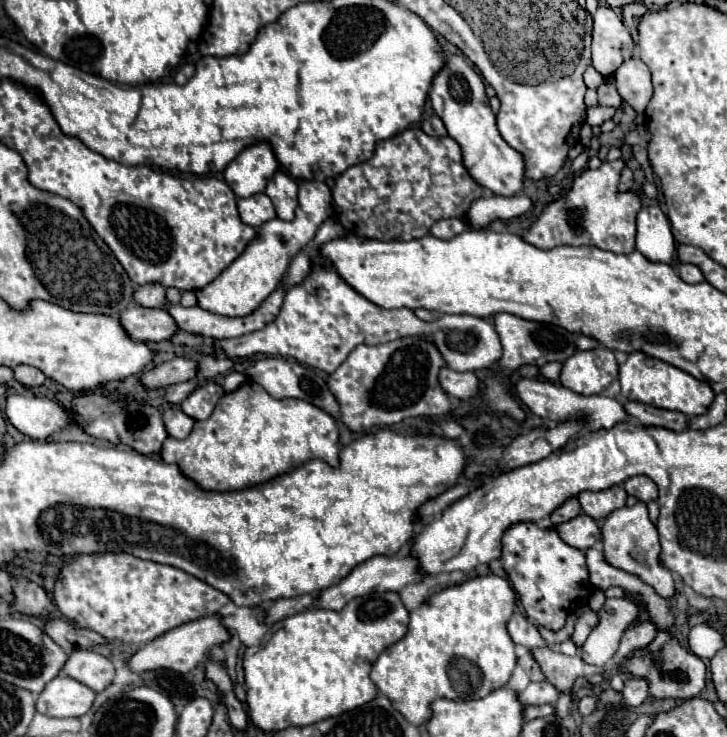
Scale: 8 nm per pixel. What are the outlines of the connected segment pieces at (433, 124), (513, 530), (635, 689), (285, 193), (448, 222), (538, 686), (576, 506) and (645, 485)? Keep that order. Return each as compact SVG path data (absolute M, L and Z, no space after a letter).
M432 116L432 118L424 120L424 122L422 122L422 130L424 130L426 134L430 134L432 138L446 136L446 128L444 128L444 124L442 124L442 120L440 120L438 116Z
M518 522L506 530L502 536L502 566L528 618L550 630L560 630L574 606L586 604L594 588L588 580L584 552L566 544L556 528L540 528L534 522Z
M628 678L624 682L624 690L622 690L622 698L626 708L636 708L640 706L648 696L648 682L646 680L636 680L636 678Z
M278 170L272 176L272 180L268 182L264 192L272 200L278 218L282 218L282 220L292 220L294 218L294 210L298 206L298 200L296 200L298 184L290 174L286 174L284 170Z
M444 218L444 220L438 220L430 228L430 234L436 238L442 238L442 240L450 240L450 238L458 236L460 232L464 232L466 228L468 228L468 224L458 220L458 218Z
M542 680L542 682L530 682L526 690L522 690L518 694L520 702L522 704L554 704L558 700L558 690L548 682L548 680Z
M570 498L570 500L566 500L558 510L552 512L550 522L552 522L554 526L558 526L558 524L562 524L562 522L568 522L568 520L576 518L578 514L582 514L582 506L580 506L578 498Z
M634 476L630 480L624 482L624 490L630 494L630 496L636 496L638 500L642 502L650 502L650 500L656 500L658 498L658 488L654 486L654 482L646 476Z

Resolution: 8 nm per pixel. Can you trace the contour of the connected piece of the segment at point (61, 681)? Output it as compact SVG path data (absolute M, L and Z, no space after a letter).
M56 676L38 696L36 708L38 712L54 718L78 718L92 708L94 698L96 692L86 684L70 676Z

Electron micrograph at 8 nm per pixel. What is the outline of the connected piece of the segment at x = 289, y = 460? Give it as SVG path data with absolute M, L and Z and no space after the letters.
M244 382L238 390L224 394L218 406L214 408L212 416L208 420L196 422L188 438L176 440L168 436L162 446L162 460L168 464L178 464L182 472L188 478L192 478L198 486L202 486L204 490L216 490L216 492L242 490L242 488L268 482L284 472L290 472L292 468L312 458L320 458L326 464L336 468L338 454L340 454L338 436L340 436L338 422L334 420L334 416L326 414L322 408L306 400L296 400L296 398L276 400L260 384Z

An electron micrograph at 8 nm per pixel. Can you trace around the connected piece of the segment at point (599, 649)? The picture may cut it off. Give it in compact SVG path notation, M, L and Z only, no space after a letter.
M608 598L598 610L598 624L578 648L578 656L592 666L604 666L618 650L620 638L638 618L638 606L632 598Z

